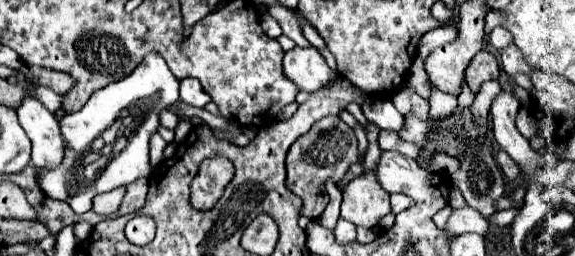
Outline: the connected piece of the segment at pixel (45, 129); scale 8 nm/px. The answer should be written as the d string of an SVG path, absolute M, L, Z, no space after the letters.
M31 95L23 97L23 105L19 105L17 115L21 127L33 143L31 163L41 169L57 169L63 161L65 145L55 115Z

